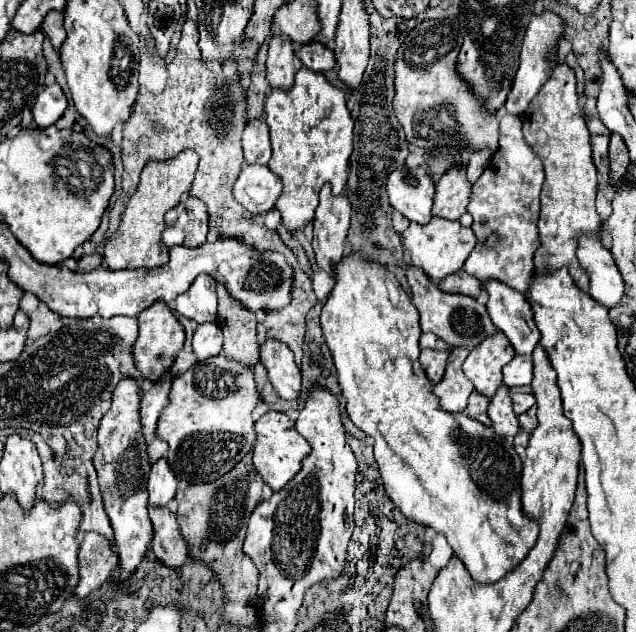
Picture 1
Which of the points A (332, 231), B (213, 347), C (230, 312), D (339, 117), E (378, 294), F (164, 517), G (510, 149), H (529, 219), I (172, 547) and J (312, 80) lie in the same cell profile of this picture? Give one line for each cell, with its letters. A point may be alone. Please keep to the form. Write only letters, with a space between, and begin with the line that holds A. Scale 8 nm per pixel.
A
B
C
D J
E
F I
G H

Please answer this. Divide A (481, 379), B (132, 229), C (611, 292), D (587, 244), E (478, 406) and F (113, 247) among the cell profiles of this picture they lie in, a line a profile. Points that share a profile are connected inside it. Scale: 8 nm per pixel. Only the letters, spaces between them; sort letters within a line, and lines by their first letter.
A
B F
C D
E

